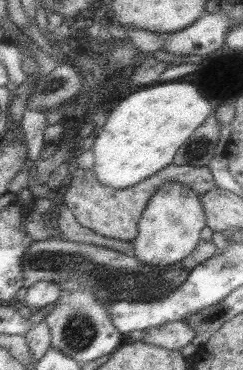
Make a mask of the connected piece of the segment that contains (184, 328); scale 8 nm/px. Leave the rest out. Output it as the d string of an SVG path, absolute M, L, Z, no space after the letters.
M172 321L148 327L144 330L141 342L166 350L179 350L189 344L194 336L184 321Z

